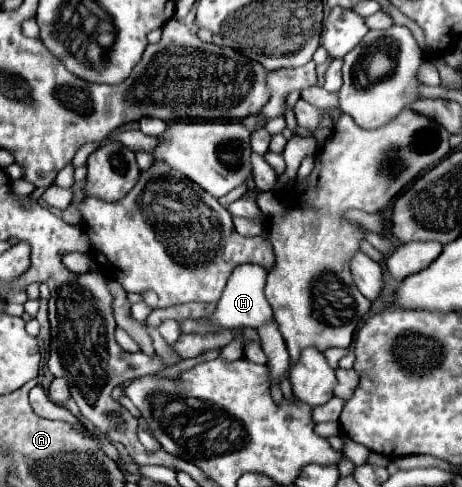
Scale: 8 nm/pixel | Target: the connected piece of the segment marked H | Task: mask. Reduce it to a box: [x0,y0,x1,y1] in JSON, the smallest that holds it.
[208,264,274,328]

